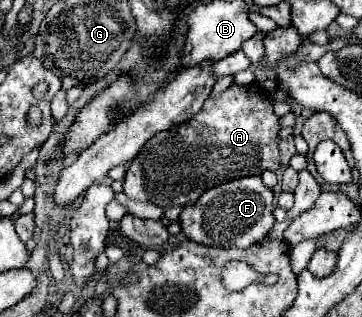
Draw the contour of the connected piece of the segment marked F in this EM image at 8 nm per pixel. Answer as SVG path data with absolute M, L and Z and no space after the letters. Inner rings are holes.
M246 176L220 184L200 196L196 204L190 204L180 214L182 234L204 246L216 248L250 248L260 242L274 224L272 216L272 190L264 186L260 176ZM202 212L202 216L200 216ZM202 224L202 228L200 228Z

